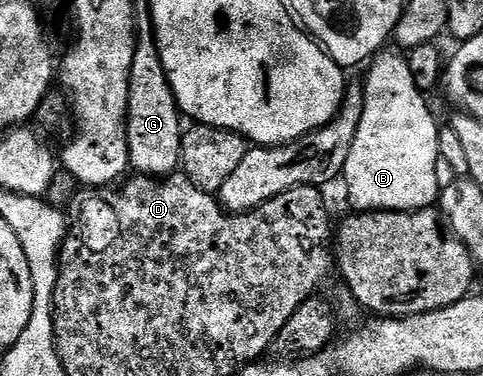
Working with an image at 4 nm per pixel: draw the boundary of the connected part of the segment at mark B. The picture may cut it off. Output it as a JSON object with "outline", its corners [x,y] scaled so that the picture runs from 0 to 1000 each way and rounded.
{"outline":[[[791,133],[772,152],[762,173],[764,194],[752,210],[752,231],[756,239],[756,301],[752,303],[752,324],[743,324],[741,354],[735,356],[733,383],[727,388],[725,418],[718,420],[714,455],[710,460],[710,481],[723,497],[723,532],[731,540],[729,561],[741,564],[863,564],[870,553],[892,553],[907,540],[913,519],[909,484],[901,473],[903,426],[913,420],[909,399],[909,367],[913,364],[913,340],[905,319],[896,311],[896,298],[888,290],[882,247],[867,239],[867,229],[859,229],[859,207],[851,197],[851,176],[845,157],[828,136]]]}

